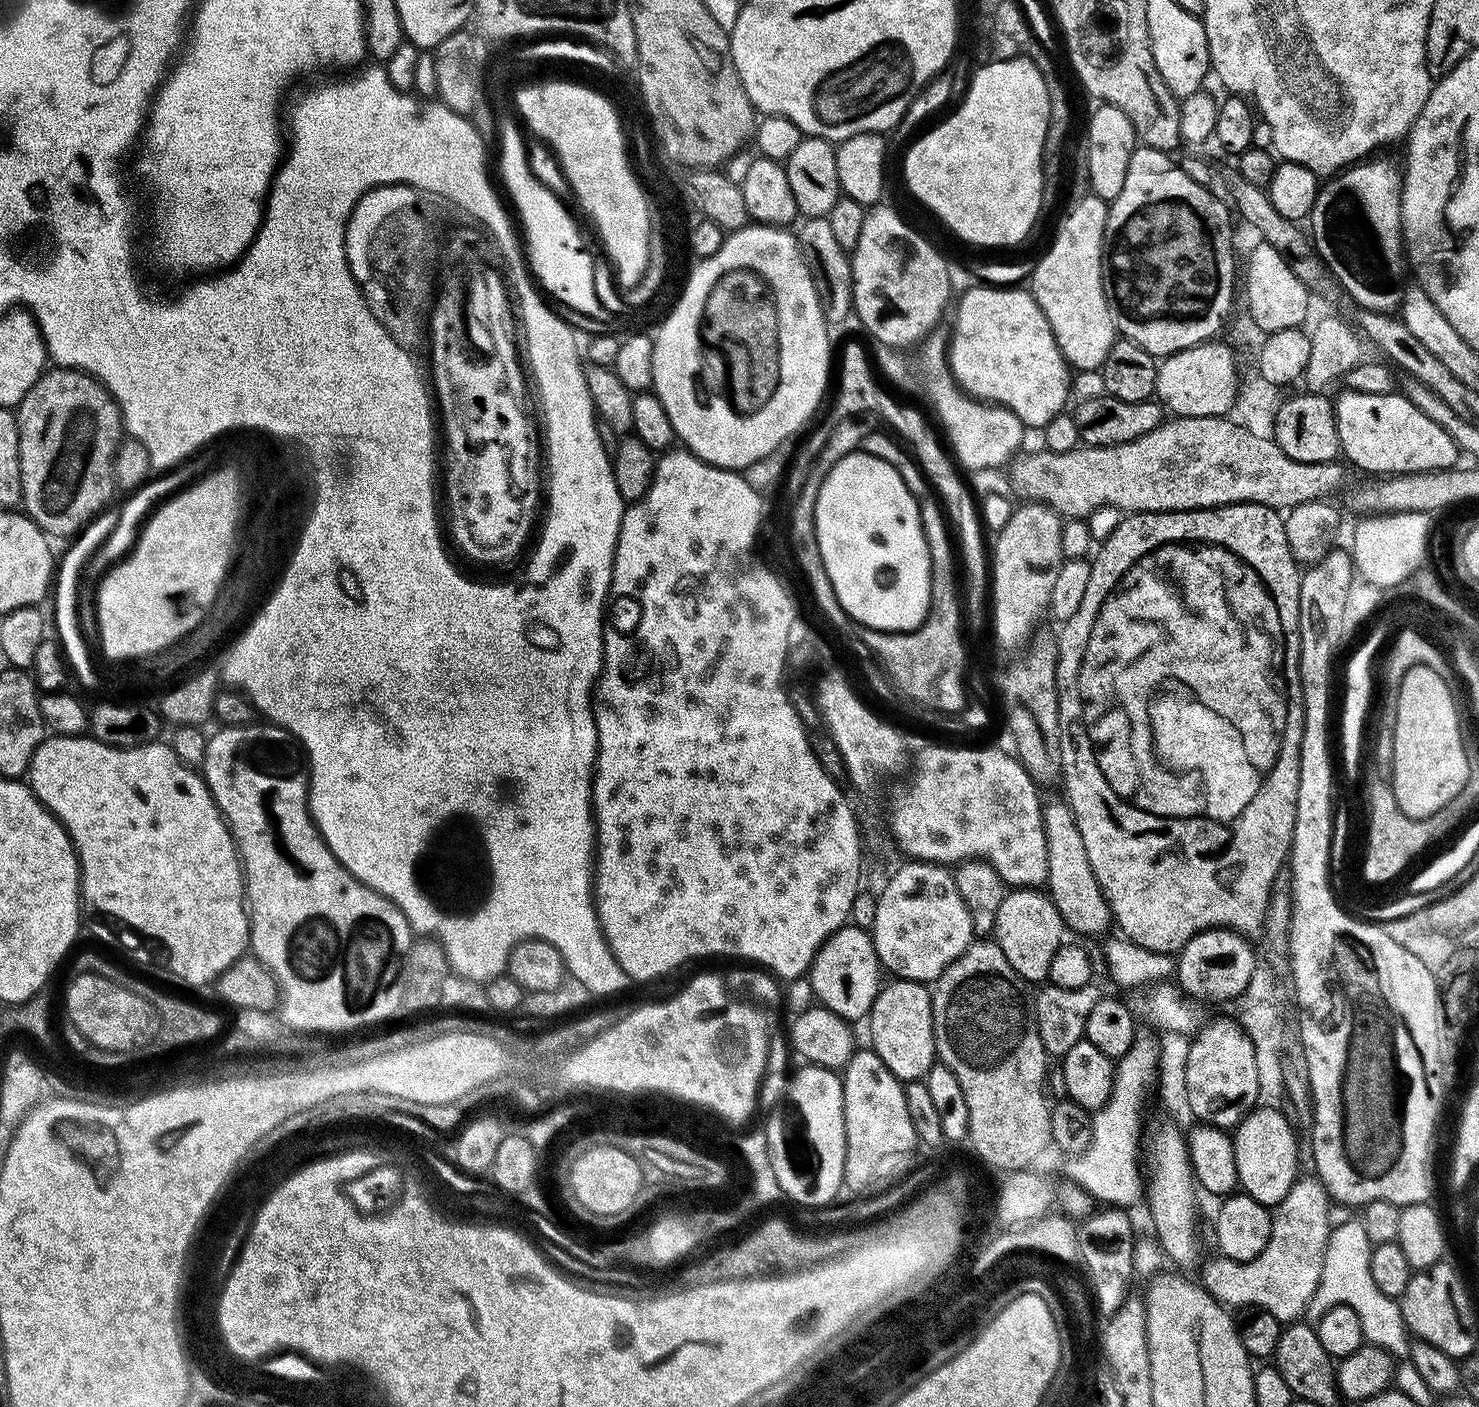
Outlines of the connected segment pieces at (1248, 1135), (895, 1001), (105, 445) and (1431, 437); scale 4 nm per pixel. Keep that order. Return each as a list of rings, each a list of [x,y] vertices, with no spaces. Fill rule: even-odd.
[[[1257,1106],[1237,1124],[1232,1136],[1234,1162],[1238,1166],[1239,1187],[1265,1206],[1275,1206],[1286,1198],[1298,1179],[1297,1133],[1279,1107]]]
[[[892,978],[881,987],[872,1004],[866,1025],[872,1031],[871,1051],[886,1062],[886,1066],[901,1082],[919,1080],[927,1076],[932,1065],[937,1063],[934,1042],[934,1014],[932,994],[927,983],[918,980]]]
[[[52,366],[45,371],[43,376],[38,378],[38,382],[34,382],[34,386],[30,386],[30,390],[20,401],[16,412],[16,422],[20,425],[20,498],[23,511],[49,537],[75,537],[109,507],[108,499],[111,498],[112,492],[114,493],[112,463],[116,457],[116,447],[119,446],[122,439],[122,417],[116,399],[109,394],[108,389],[96,377],[90,376],[86,372],[80,372],[76,368]]]
[[[1399,391],[1386,394],[1341,392],[1334,400],[1340,451],[1343,459],[1348,459],[1354,467],[1389,477],[1448,470],[1457,463],[1458,447],[1454,438]]]

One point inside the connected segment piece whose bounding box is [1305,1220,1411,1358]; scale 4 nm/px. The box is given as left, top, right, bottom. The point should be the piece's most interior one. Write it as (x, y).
(1346, 1280)

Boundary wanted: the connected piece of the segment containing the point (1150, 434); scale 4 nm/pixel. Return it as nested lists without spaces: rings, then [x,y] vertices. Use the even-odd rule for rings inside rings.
[[[1223,416],[1210,417],[1173,417],[1160,423],[1152,431],[1148,431],[1141,438],[1130,443],[1120,443],[1114,447],[1078,446],[1072,451],[1050,452],[1042,450],[1042,453],[1034,456],[1021,455],[1012,464],[1014,476],[1022,485],[1024,498],[1048,505],[1055,509],[1061,517],[1069,519],[1085,519],[1094,510],[1102,505],[1114,505],[1121,512],[1131,514],[1134,512],[1162,513],[1162,512],[1188,512],[1191,509],[1219,508],[1222,505],[1232,504],[1260,504],[1277,510],[1288,510],[1300,503],[1329,497],[1330,493],[1336,491],[1344,480],[1344,470],[1337,461],[1330,463],[1302,463],[1294,462],[1278,445],[1275,439],[1255,437],[1249,430],[1236,424],[1231,418]]]

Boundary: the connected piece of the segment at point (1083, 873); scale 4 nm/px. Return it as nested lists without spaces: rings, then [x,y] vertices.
[[[1063,799],[1052,800],[1043,805],[1044,837],[1046,838],[1046,862],[1048,878],[1046,892],[1064,920],[1065,929],[1077,932],[1080,936],[1100,936],[1109,927],[1113,927],[1112,911],[1094,878],[1094,870],[1090,866],[1090,858],[1086,858],[1086,845],[1082,842],[1082,830],[1078,830],[1078,822],[1074,818],[1072,808]]]

